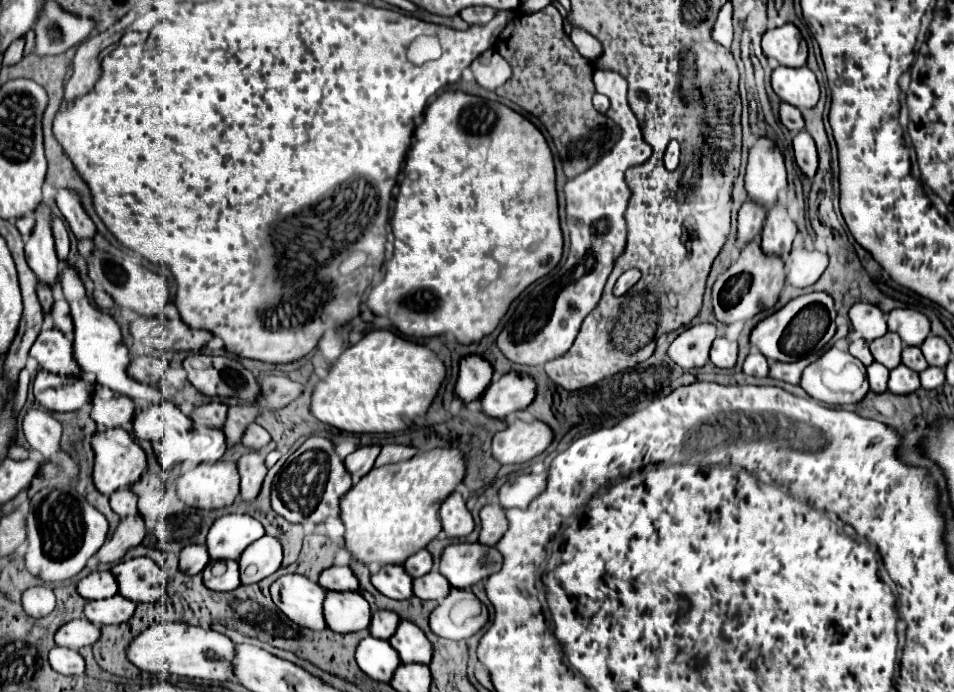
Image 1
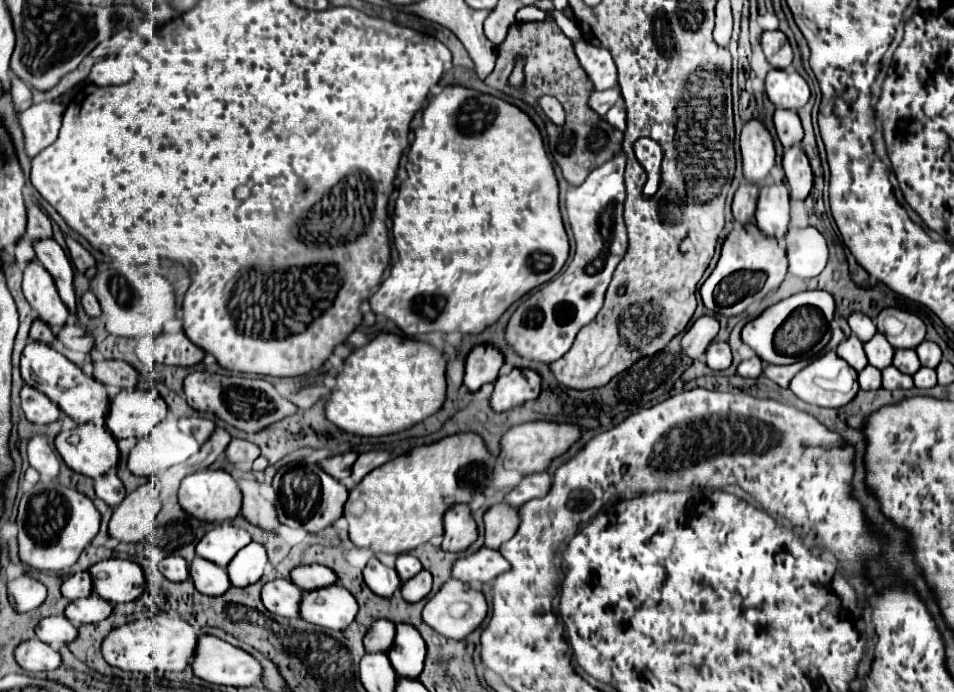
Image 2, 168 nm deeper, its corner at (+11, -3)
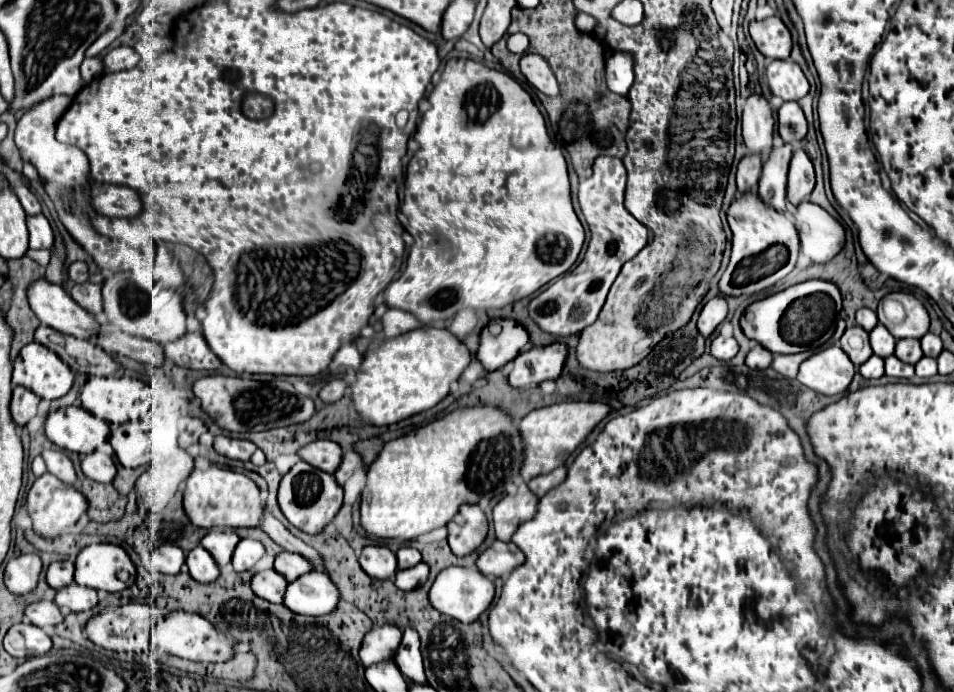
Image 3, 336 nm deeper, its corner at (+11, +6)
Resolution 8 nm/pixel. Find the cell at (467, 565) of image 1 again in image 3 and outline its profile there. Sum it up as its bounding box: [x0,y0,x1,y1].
[477,540,525,578]

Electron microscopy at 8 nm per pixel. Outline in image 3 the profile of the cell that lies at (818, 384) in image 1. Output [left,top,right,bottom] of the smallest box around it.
[797,346,855,396]

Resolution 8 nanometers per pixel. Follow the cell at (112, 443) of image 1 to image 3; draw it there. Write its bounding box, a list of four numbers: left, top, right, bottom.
[45,406,109,456]

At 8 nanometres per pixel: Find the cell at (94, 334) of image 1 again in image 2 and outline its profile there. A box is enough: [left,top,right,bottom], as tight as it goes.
[33,239,77,315]

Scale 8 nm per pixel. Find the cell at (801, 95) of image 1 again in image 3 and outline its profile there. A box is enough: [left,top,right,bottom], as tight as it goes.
[767,60,809,100]

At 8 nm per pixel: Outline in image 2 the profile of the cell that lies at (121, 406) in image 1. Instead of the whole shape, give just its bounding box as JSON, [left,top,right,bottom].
[21,341,109,425]

